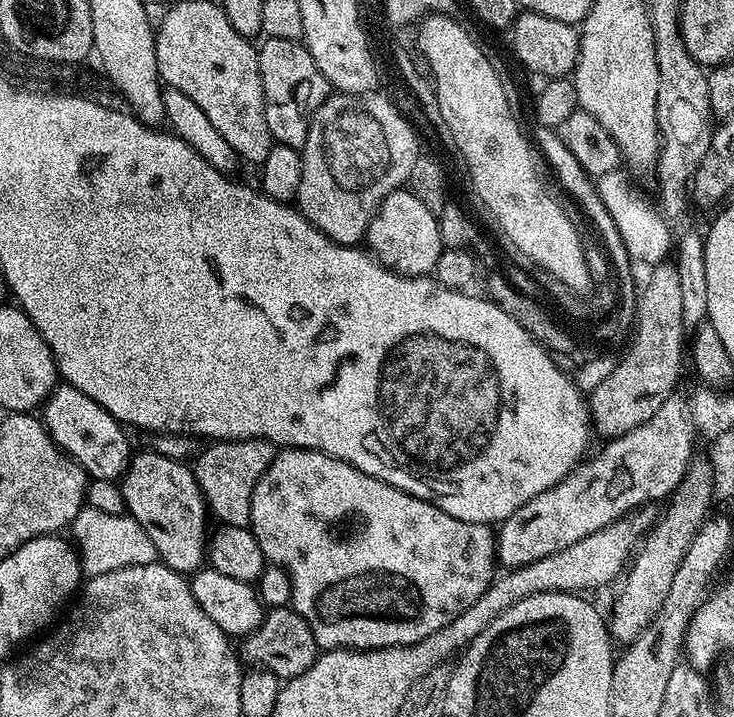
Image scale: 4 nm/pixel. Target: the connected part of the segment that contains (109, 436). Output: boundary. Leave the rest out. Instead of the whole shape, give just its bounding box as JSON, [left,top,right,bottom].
[42,383,134,481]

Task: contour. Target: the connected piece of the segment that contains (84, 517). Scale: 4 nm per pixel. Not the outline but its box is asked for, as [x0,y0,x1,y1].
[70,506,157,577]

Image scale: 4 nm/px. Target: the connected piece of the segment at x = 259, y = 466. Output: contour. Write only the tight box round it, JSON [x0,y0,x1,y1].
[192,439,276,527]

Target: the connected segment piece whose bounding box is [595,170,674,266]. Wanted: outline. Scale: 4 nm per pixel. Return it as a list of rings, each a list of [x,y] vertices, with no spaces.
[[[617,170],[599,177],[595,181],[598,194],[602,198],[602,203],[610,212],[614,220],[618,233],[622,236],[626,250],[629,252],[633,261],[655,266],[665,259],[664,256],[674,244],[674,232],[670,227],[669,221],[658,211],[657,205],[647,200],[634,185],[628,181],[629,173],[624,170]]]

